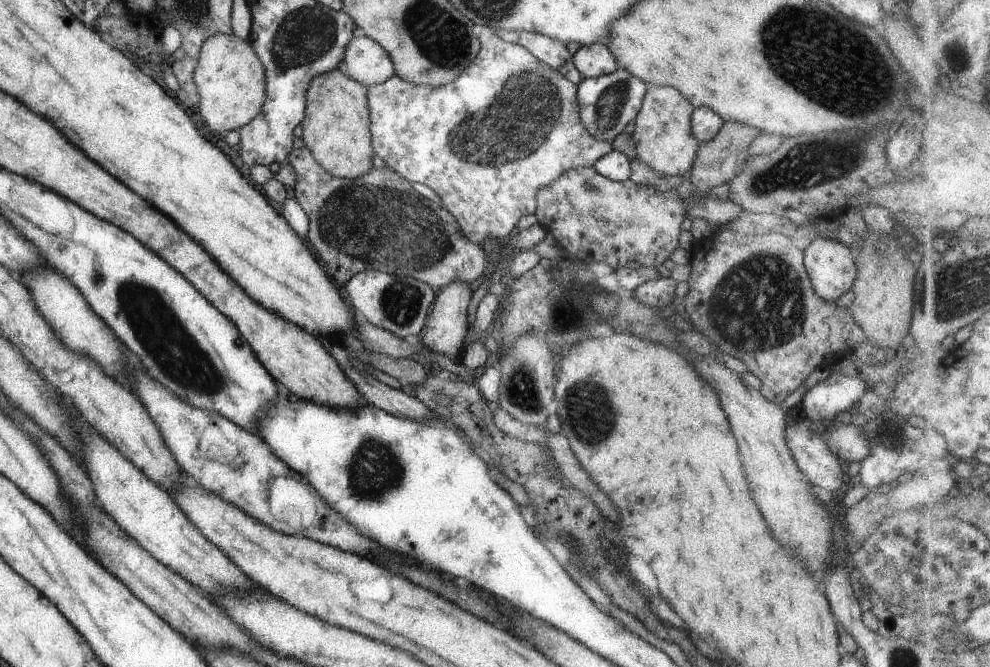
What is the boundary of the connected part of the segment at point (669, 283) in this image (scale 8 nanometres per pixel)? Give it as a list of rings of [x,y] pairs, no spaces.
[[[662,277],[646,281],[635,288],[632,295],[650,308],[661,309],[675,297],[677,283],[671,277]]]

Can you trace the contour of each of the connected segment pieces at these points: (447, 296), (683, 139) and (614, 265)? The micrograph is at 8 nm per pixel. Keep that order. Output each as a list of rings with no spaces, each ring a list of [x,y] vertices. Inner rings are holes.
[[[456,280],[456,282],[440,289],[439,294],[434,299],[432,312],[424,323],[424,332],[420,334],[425,348],[429,348],[438,354],[444,354],[453,361],[456,359],[461,362],[460,359],[463,357],[463,349],[465,348],[464,338],[466,338],[466,332],[470,328],[467,310],[468,302],[472,298],[471,291],[470,283],[462,282],[462,280]]]
[[[650,88],[644,96],[640,113],[637,115],[636,131],[631,136],[636,140],[636,155],[640,162],[644,162],[666,176],[684,177],[693,168],[700,146],[691,132],[691,115],[694,108],[690,102],[674,88]]]
[[[592,167],[570,168],[556,178],[552,184],[537,192],[536,216],[547,230],[558,238],[559,246],[568,250],[568,258],[586,264],[602,262],[614,271],[628,267],[630,262],[639,262],[642,267],[659,268],[679,246],[681,225],[687,207],[677,196],[675,188],[659,191],[652,186],[634,184],[630,179],[611,181]]]

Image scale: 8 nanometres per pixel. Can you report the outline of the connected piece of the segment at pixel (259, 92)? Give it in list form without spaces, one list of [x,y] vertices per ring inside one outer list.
[[[216,34],[207,39],[201,46],[192,76],[196,93],[200,95],[200,118],[212,132],[240,130],[260,113],[265,96],[265,77],[262,64],[248,40],[238,39],[234,34]]]

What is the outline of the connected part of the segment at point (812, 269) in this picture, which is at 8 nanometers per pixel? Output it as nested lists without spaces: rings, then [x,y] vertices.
[[[817,237],[804,254],[804,265],[818,297],[836,301],[853,288],[857,265],[850,246],[829,238]]]

